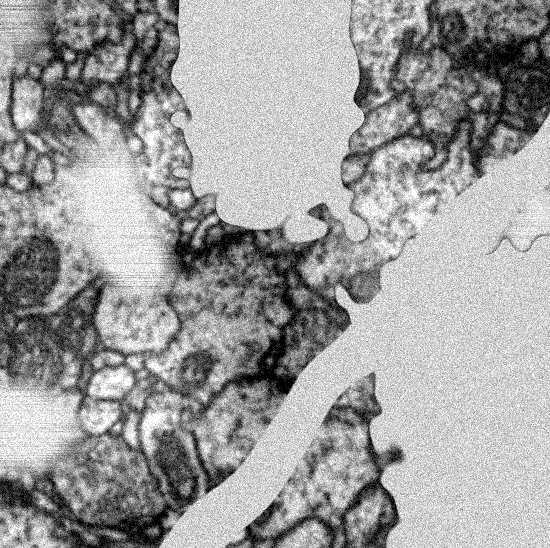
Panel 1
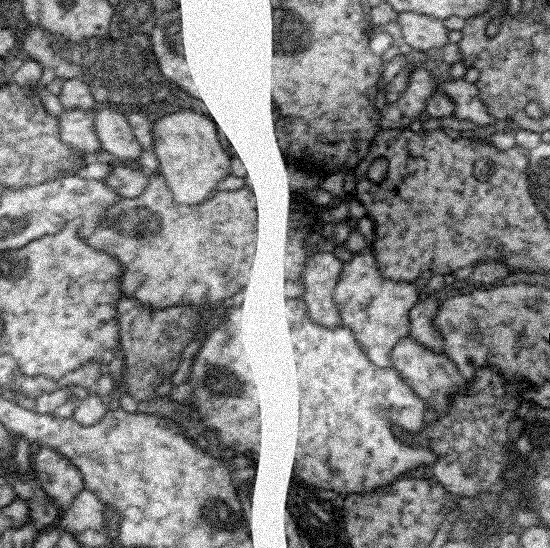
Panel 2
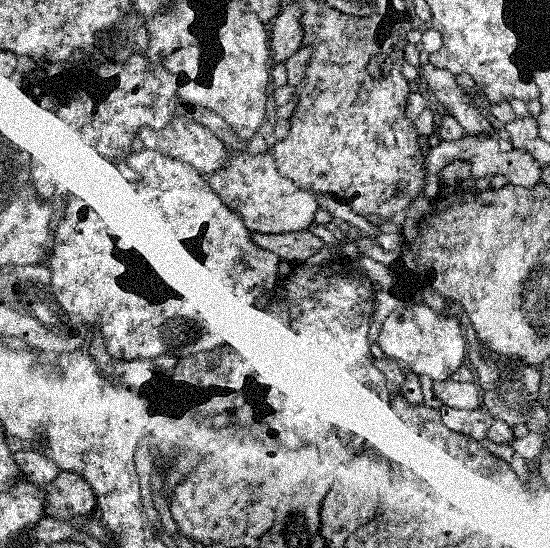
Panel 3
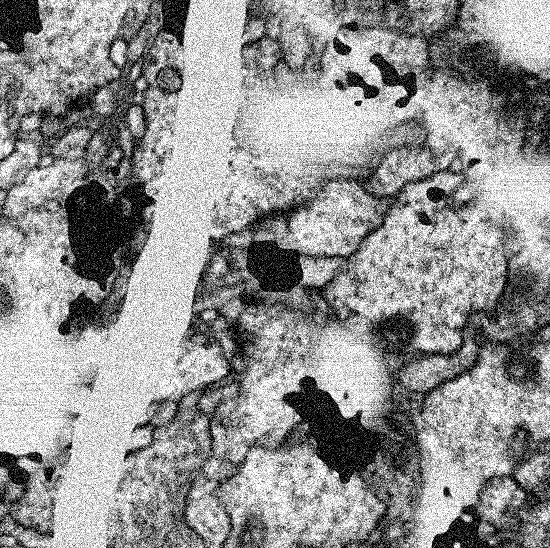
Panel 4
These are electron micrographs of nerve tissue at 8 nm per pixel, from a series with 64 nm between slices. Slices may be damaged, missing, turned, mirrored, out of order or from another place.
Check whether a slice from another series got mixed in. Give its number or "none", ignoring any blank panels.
none

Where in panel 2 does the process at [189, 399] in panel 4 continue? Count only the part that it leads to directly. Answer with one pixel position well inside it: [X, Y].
[96, 171]

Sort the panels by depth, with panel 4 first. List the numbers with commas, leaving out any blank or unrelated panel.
4, 3, 2, 1

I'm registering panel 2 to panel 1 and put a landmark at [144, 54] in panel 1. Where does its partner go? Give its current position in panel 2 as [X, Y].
[492, 139]

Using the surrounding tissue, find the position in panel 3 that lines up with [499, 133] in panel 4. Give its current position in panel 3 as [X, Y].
[81, 121]

